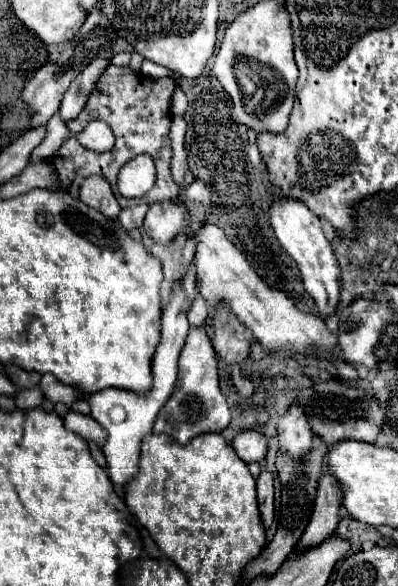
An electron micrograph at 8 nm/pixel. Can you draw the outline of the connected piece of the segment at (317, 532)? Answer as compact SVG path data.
M324 471L324 477L320 477L318 495L312 519L300 539L300 547L312 547L326 537L330 537L336 531L336 525L342 515L342 493L336 477L332 477L328 471Z

